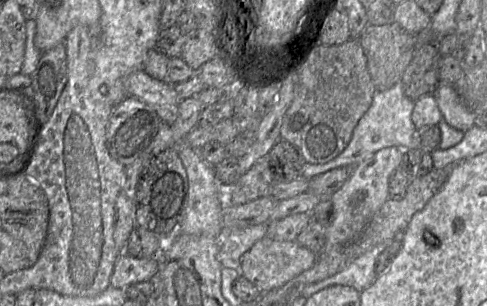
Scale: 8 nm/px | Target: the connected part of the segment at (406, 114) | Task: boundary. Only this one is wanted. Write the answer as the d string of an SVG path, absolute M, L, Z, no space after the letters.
M401 81L383 91L376 91L369 109L361 117L353 131L347 147L333 160L324 164L310 164L305 162L302 176L307 179L323 174L329 170L342 166L357 166L366 158L387 147L399 147L403 150L418 146L418 133L412 122L412 112L415 101L409 99L403 90Z

